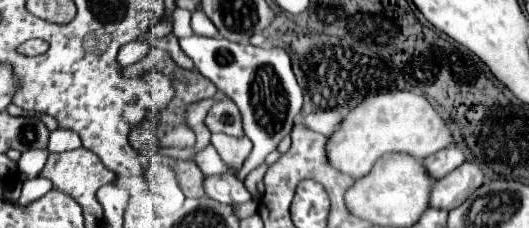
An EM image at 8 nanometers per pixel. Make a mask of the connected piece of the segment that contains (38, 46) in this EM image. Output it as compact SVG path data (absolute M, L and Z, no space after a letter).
M32 39L23 42L23 44L18 47L17 52L25 54L25 56L35 56L35 54L43 54L48 48L49 44L47 42L41 39Z

